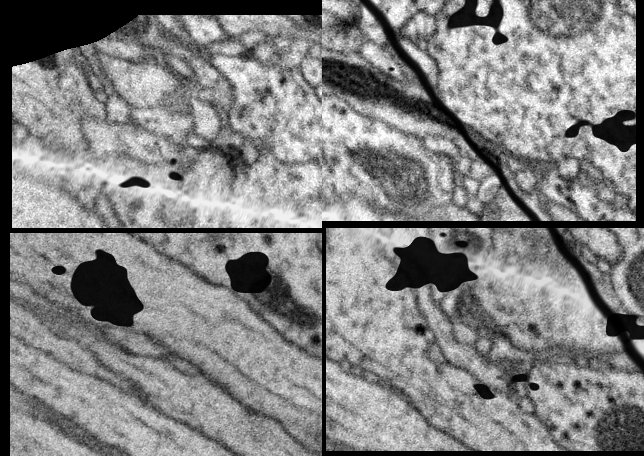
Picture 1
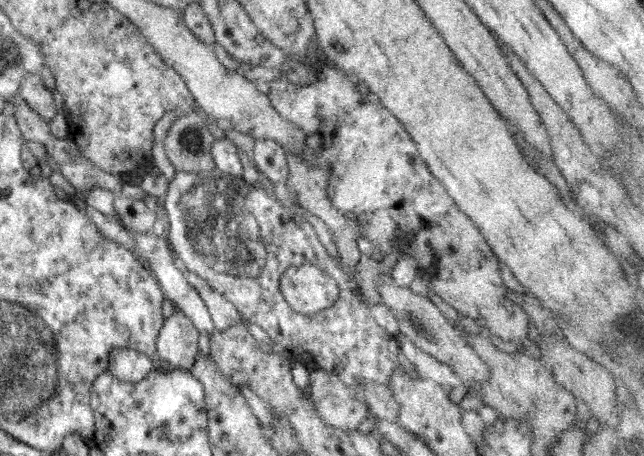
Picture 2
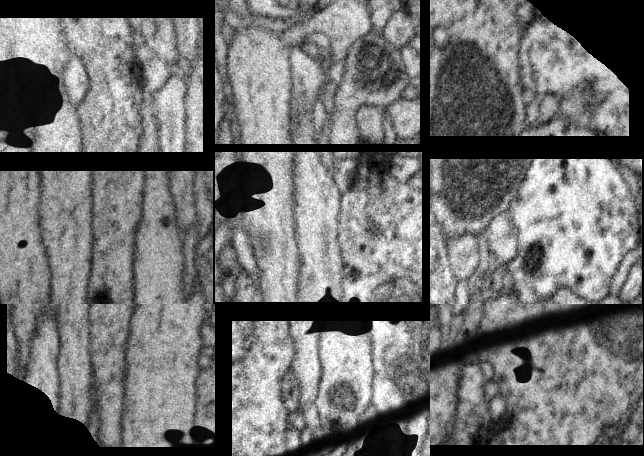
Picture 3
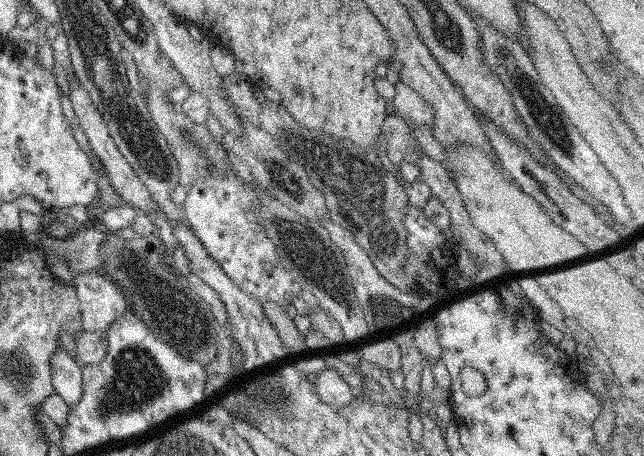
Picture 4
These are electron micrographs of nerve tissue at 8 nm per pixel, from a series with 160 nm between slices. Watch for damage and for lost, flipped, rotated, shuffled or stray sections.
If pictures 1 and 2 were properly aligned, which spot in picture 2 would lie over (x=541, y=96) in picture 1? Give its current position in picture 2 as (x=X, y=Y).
(x=48, y=271)

